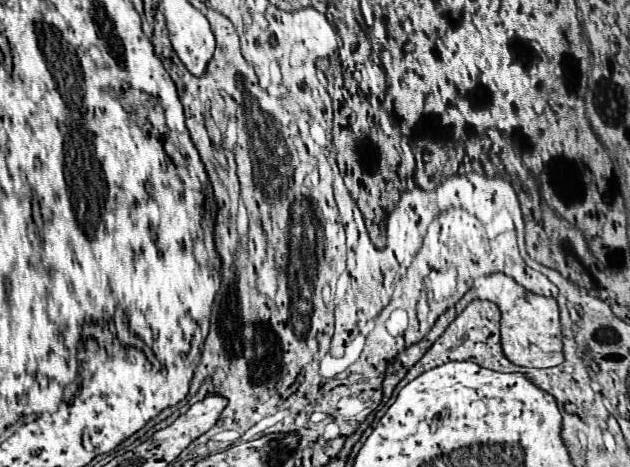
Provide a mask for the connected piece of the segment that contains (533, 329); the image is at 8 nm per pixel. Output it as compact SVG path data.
M493 273L483 277L471 287L463 299L455 305L457 313L461 313L473 297L489 299L499 305L501 309L501 339L503 339L503 353L505 357L519 365L519 367L555 367L563 363L563 335L559 327L559 307L553 297L541 297L535 293L525 291L515 279L507 277L505 273Z

